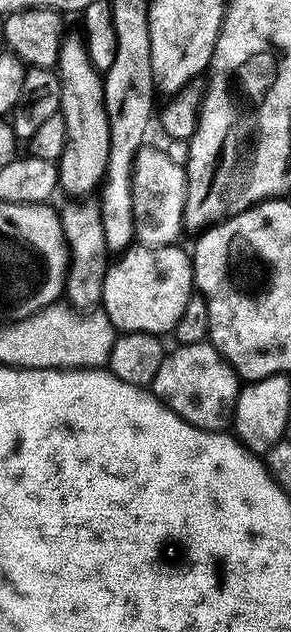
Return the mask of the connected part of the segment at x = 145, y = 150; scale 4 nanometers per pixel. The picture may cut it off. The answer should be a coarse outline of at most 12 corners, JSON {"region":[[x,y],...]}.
{"region":[[135,155],[135,238],[174,247],[185,232],[182,162]]}

